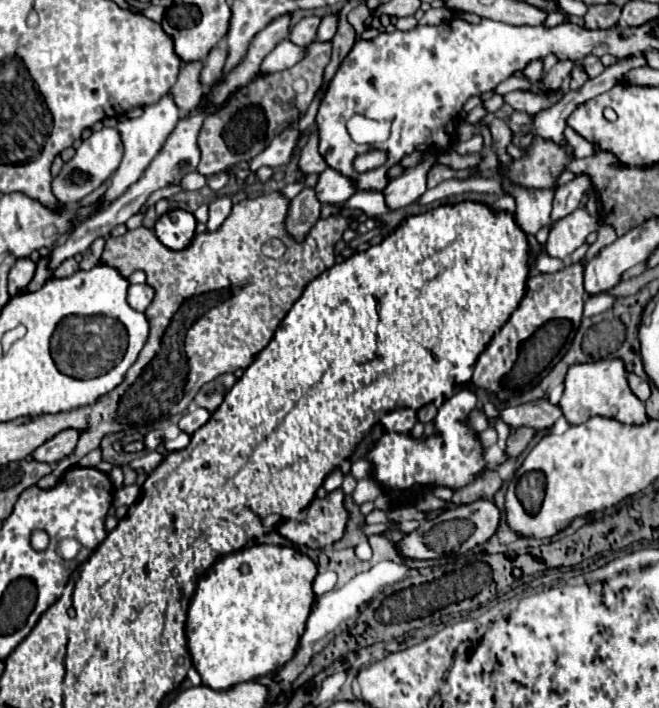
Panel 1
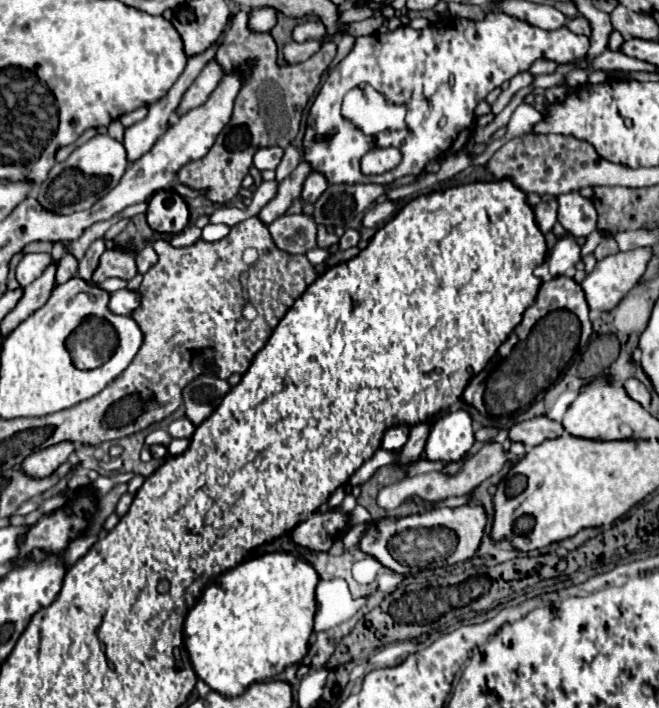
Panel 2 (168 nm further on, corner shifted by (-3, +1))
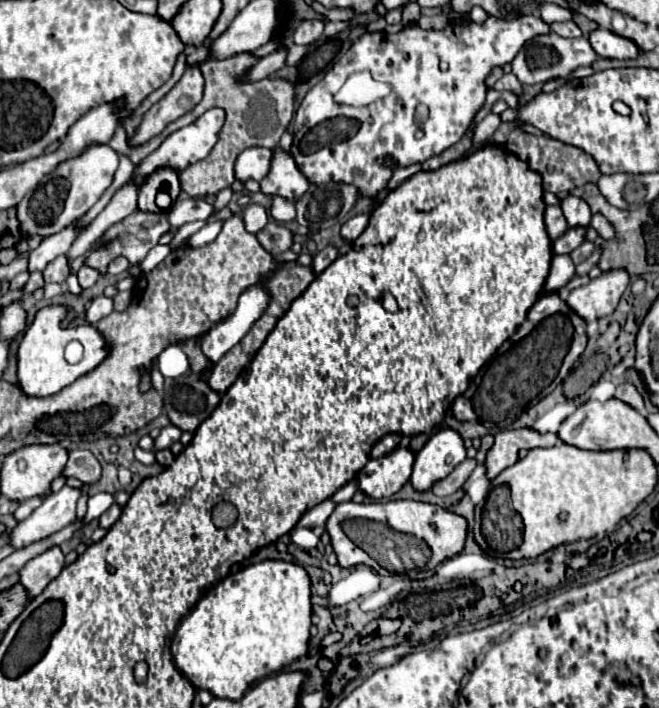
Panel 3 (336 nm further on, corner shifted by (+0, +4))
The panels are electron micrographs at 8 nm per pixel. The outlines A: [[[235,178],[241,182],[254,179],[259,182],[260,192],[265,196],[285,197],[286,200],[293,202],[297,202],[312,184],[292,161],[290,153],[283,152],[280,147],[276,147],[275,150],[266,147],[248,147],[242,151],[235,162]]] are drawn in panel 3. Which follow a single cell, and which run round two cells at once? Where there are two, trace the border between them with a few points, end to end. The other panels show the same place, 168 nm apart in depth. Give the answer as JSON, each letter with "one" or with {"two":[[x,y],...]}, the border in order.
{"A":{"two":[[274,150],[268,172],[259,182]]}}

